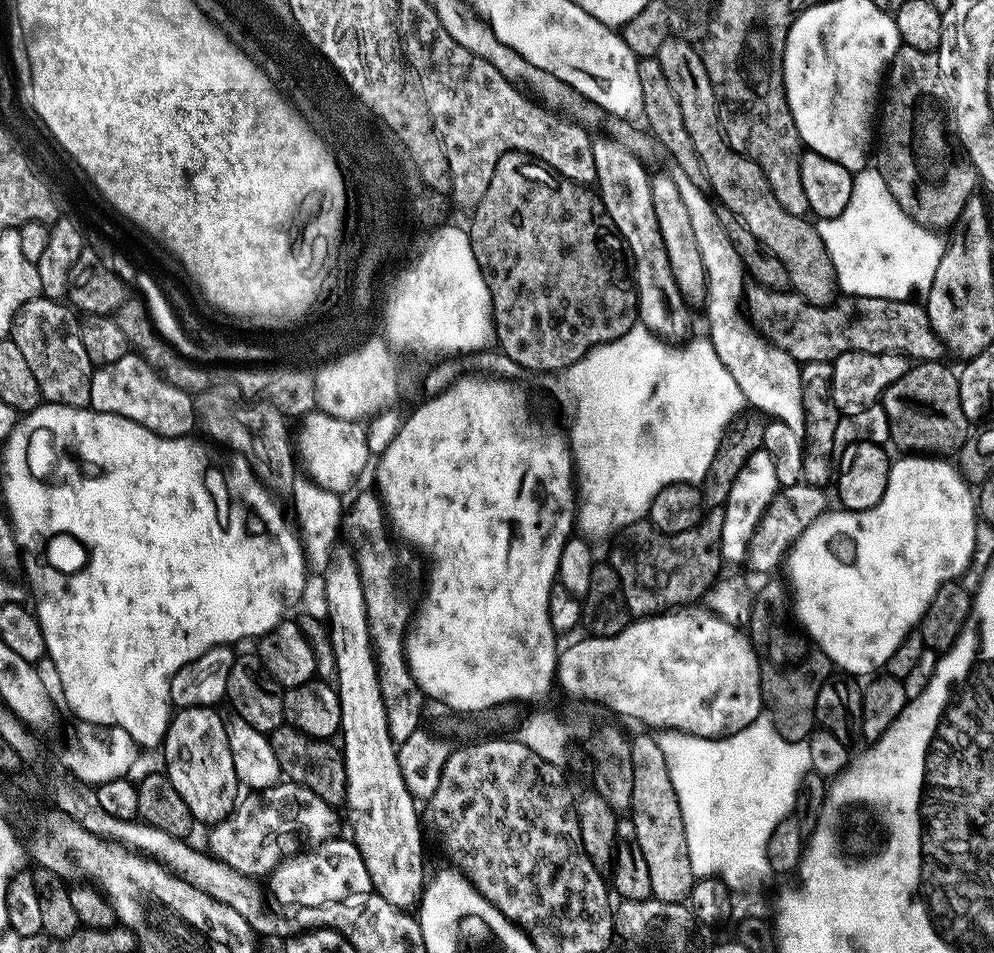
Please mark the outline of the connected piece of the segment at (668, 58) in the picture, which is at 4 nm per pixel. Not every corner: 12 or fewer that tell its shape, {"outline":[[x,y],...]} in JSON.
{"outline":[[659,41],[711,195],[786,266],[791,291],[827,306],[836,271],[811,219],[728,145],[698,50]]}

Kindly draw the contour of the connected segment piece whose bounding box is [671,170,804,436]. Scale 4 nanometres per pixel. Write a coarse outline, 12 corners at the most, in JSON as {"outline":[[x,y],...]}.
{"outline":[[673,171],[708,279],[707,339],[745,401],[803,436],[801,361],[740,317],[713,197]]}

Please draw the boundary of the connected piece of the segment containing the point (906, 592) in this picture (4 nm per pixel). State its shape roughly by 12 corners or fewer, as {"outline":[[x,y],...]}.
{"outline":[[892,460],[882,502],[786,555],[790,608],[871,677],[959,581],[978,500],[955,463]]}

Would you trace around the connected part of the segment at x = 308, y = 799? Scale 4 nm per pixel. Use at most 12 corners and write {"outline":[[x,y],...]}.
{"outline":[[252,790],[211,825],[206,848],[264,878],[293,851],[337,835],[314,790]]}

